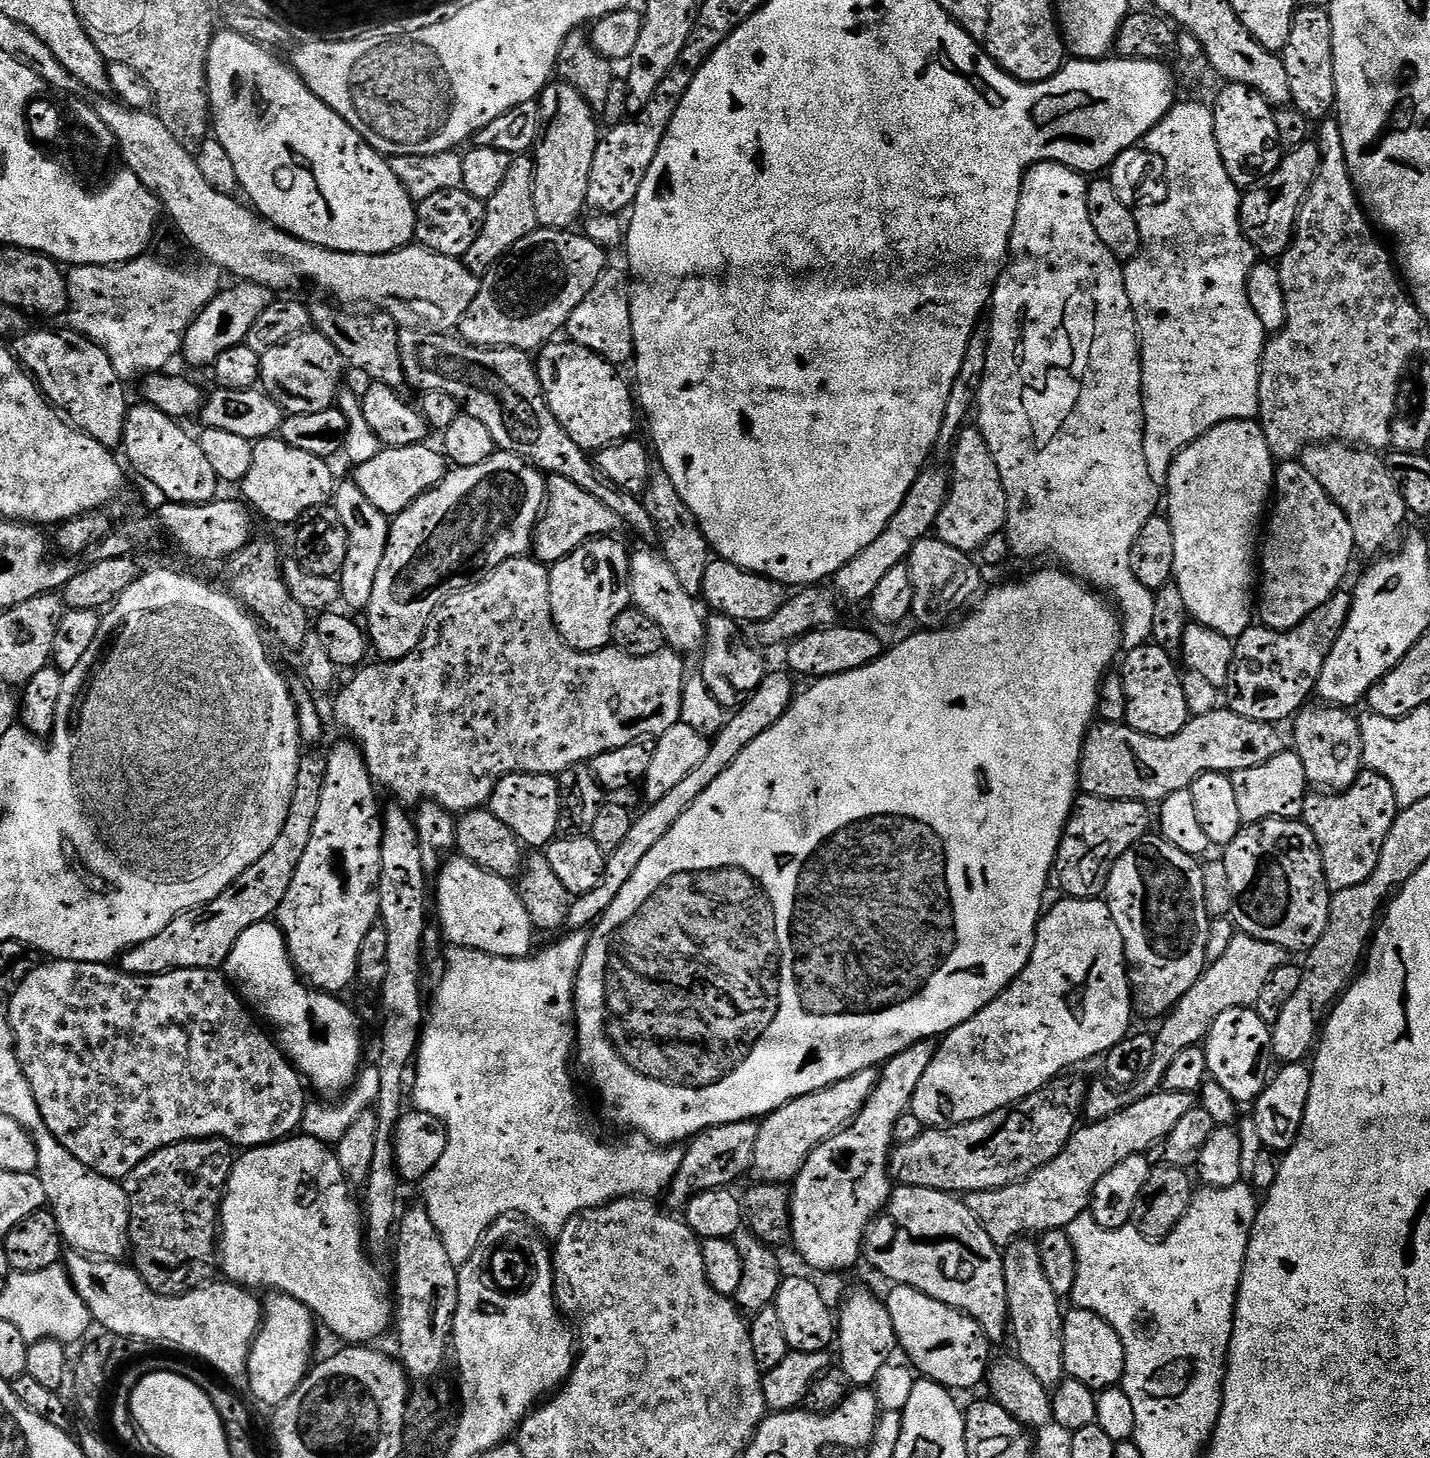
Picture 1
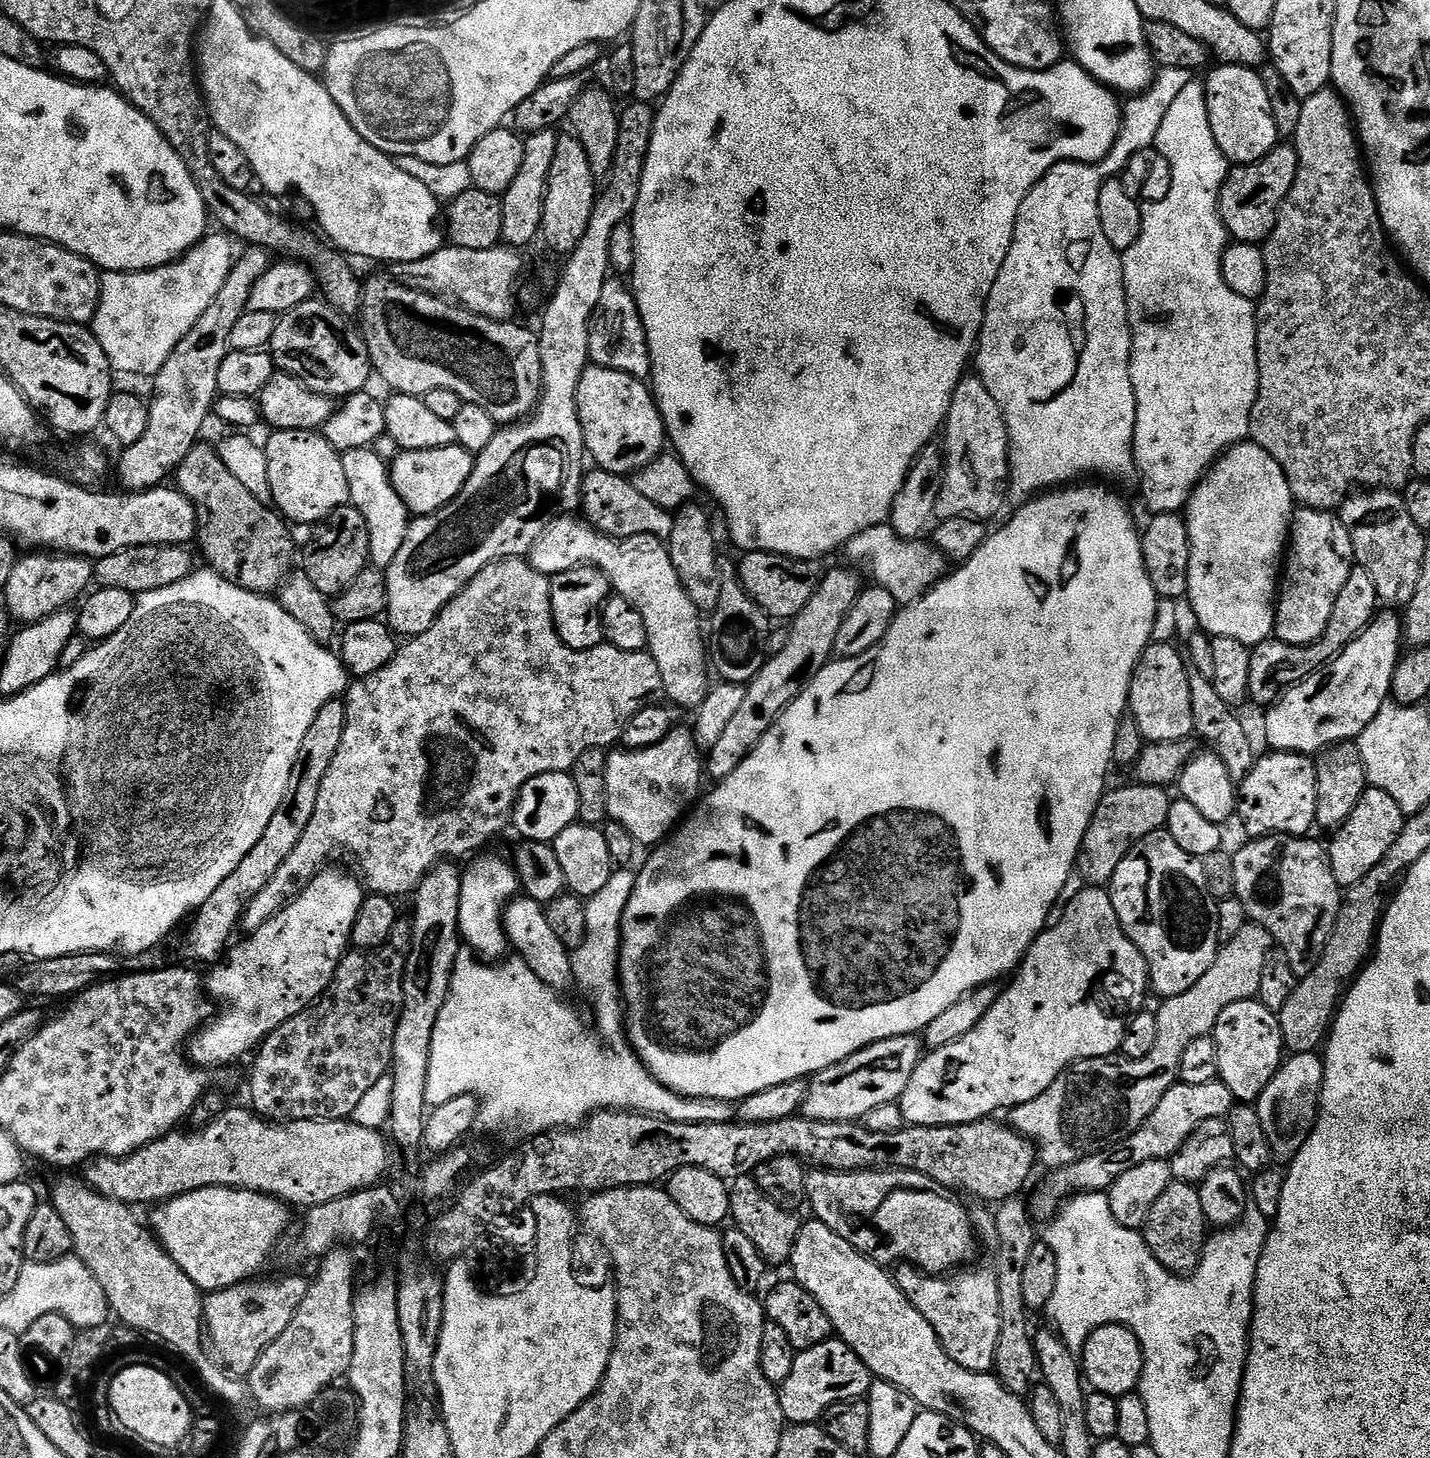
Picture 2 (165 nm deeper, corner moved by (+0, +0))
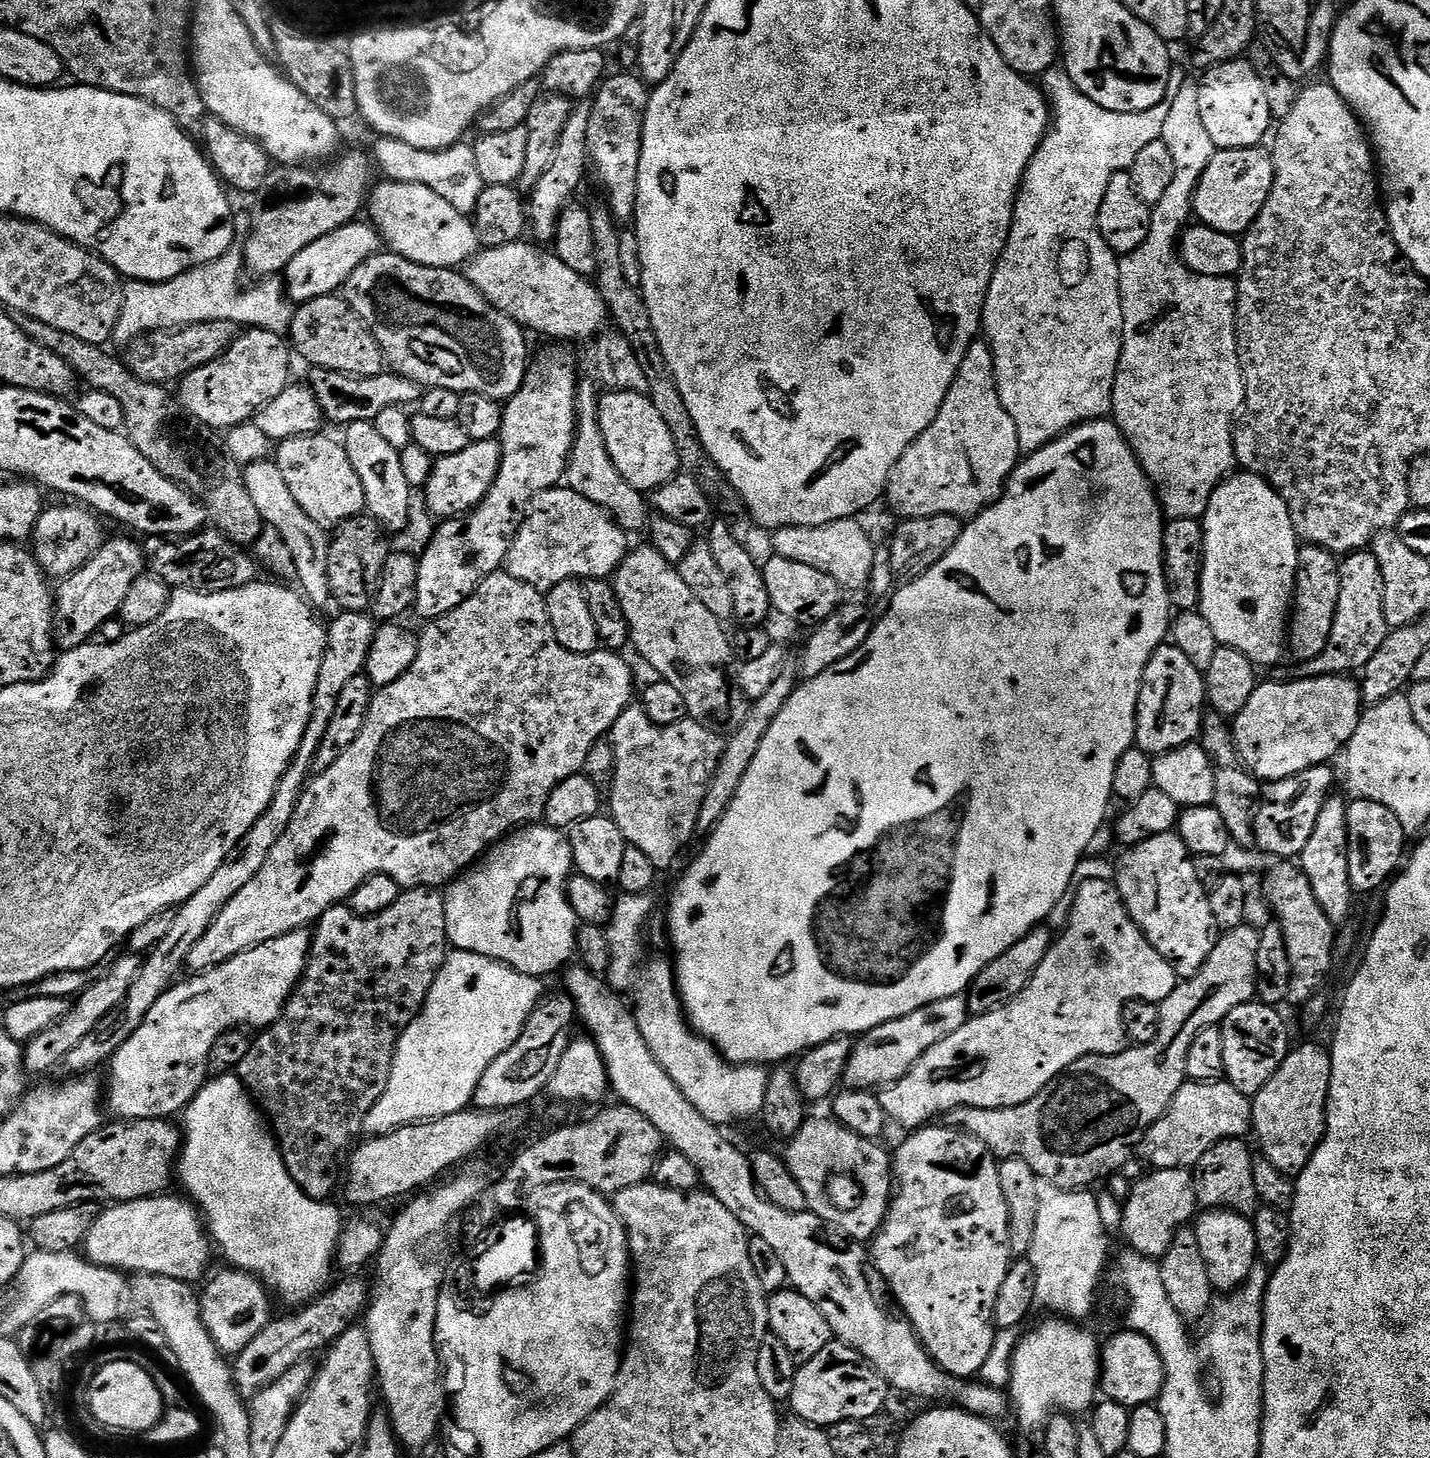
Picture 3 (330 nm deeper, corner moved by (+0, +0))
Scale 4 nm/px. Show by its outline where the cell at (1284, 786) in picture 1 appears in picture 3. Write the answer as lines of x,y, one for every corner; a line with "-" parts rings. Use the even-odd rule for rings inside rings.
1319,764
1310,770
1302,770
1290,778
1273,780
1262,788
1260,803
1256,809
1255,847
1269,852
1276,858
1296,858
1301,850
1310,842
1310,834
1314,834
1314,822
1318,822
1318,813
1333,795
1332,783
1337,783
1338,776
1331,772
1328,764

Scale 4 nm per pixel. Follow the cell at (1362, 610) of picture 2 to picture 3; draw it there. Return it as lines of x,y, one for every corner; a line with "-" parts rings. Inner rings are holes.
1370,550
1347,553
1340,560
1338,610
1334,614
1334,630
1330,630
1330,642
1326,642
1326,650
1322,650
1318,658
1303,665
1303,675
1315,678
1359,673
1366,662
1378,654
1378,646
1382,646
1389,631
1386,614
1382,614
1382,570
1378,570
1378,560

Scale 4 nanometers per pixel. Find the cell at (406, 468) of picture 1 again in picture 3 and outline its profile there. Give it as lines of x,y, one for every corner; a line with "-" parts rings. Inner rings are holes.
473,440
459,454
441,456
433,463
432,473
422,487
424,500
436,518
451,518
476,508
482,498
494,486
494,478
500,469
500,442
494,440

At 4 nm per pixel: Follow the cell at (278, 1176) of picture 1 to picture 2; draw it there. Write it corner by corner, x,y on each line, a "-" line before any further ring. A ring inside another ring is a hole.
195,1188
192,1192
175,1196
173,1200
163,1201
156,1210
150,1228
160,1241
160,1247
165,1248
172,1261
204,1294
220,1292
223,1288
251,1281
259,1273
256,1271
271,1258
280,1235
288,1228
288,1212
290,1213
289,1205
283,1200
245,1188

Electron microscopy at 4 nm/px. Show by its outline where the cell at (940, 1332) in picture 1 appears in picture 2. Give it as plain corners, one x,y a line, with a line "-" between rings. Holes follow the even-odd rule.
901,1262
895,1265
894,1279
918,1314
934,1326
934,1334
938,1334
946,1354
950,1354
958,1366
975,1372
992,1372
1000,1329
998,1282
995,1271
972,1267
964,1266
951,1274
929,1274
914,1264

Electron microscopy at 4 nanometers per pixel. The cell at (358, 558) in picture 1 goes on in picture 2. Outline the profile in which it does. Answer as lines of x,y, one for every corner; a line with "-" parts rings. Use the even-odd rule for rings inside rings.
359,448
343,453
346,482
350,486
348,495
351,507
366,518
366,530
370,530
371,567
386,570
390,562
402,550
402,542
406,542
406,534
410,523
410,513
407,506
398,498
392,486
392,476
389,465
372,448

